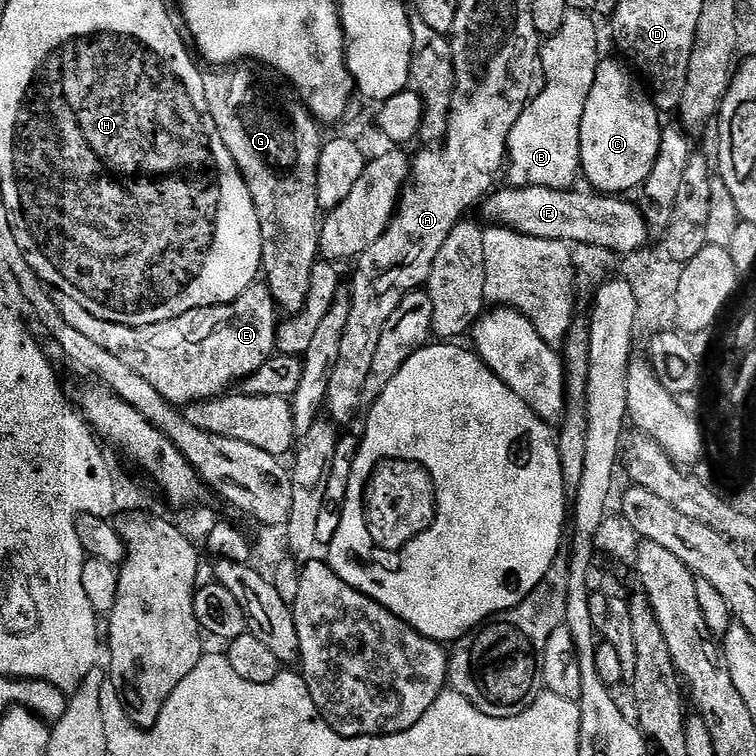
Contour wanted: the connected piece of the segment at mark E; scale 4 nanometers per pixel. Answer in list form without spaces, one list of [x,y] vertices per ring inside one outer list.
[[[263,282],[251,284],[238,299],[228,304],[190,310],[164,324],[151,324],[145,328],[106,322],[74,302],[70,294],[53,291],[51,295],[70,326],[130,366],[135,374],[150,382],[162,398],[175,406],[225,395],[231,384],[239,385],[277,351],[278,309],[268,285]]]

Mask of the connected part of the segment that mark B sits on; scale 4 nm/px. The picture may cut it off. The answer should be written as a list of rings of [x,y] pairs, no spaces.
[[[583,10],[569,11],[562,30],[543,41],[538,64],[542,72],[544,68],[544,89],[529,99],[508,139],[510,163],[506,176],[508,172],[507,183],[511,187],[571,189],[576,176],[578,180],[581,175],[582,114],[586,110],[586,98],[590,98],[590,86],[594,86],[596,67],[602,59],[596,45],[595,23],[597,21]]]

